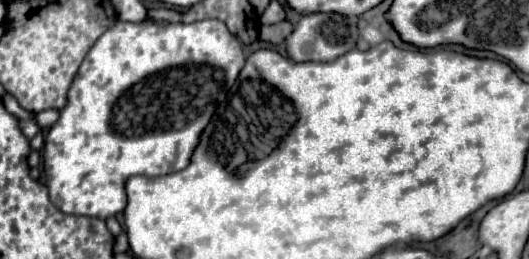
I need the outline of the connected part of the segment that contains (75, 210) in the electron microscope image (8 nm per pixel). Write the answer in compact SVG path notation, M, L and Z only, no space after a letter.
M143 19L141 23L117 21L113 27L109 27L95 41L91 51L83 59L83 63L81 63L81 67L79 67L79 71L77 71L71 87L69 87L67 105L61 109L61 115L59 115L57 123L49 129L49 133L45 137L43 171L45 171L45 183L47 183L47 189L49 189L51 203L55 207L59 207L63 213L107 219L107 217L113 217L113 215L117 215L125 209L125 205L127 205L125 183L127 183L129 177L133 177L133 175L167 175L167 173L175 173L175 171L185 169L191 161L191 155L193 155L193 151L199 143L199 137L201 137L203 129L207 127L209 119L213 117L213 113L217 109L217 95L227 91L235 83L243 65L245 65L245 55L243 55L241 43L237 41L235 35L229 33L225 23L221 23L219 19L205 19L205 21L191 23L191 25L187 25L187 23L157 23L153 19Z

